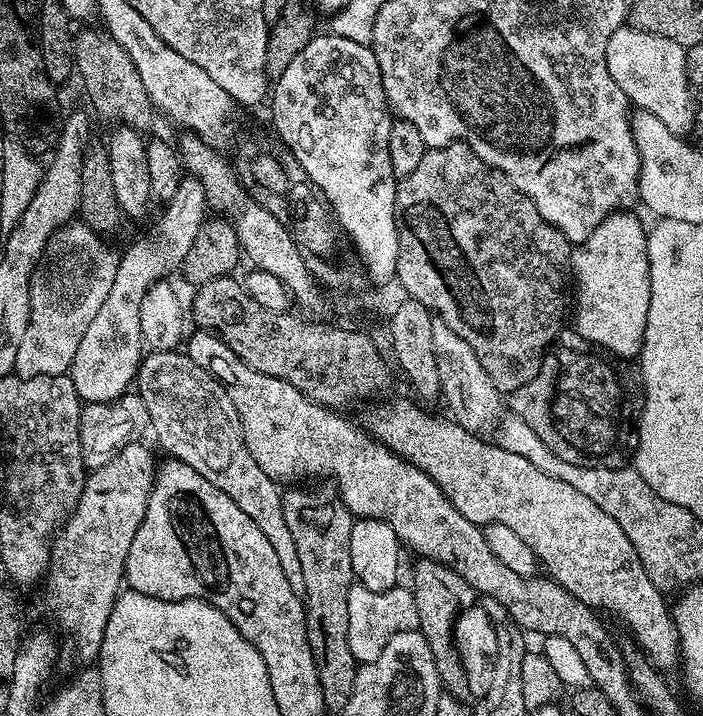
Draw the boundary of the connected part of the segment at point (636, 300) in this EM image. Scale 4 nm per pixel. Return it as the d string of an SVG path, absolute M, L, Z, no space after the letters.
M617 210L612 215L606 217L603 222L590 234L590 238L583 240L581 244L575 245L572 249L570 261L570 272L576 276L576 332L584 340L589 340L592 344L601 344L604 348L609 348L616 356L639 357L640 349L644 346L644 331L646 330L646 318L650 314L650 262L648 261L648 234L645 225L640 225L640 220L628 210Z

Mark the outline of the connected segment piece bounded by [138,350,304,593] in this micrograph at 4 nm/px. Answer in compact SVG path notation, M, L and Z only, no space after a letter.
M152 350L140 361L138 395L146 402L146 410L152 419L151 431L153 433L156 431L164 439L165 446L172 451L169 453L179 460L184 460L194 470L198 470L202 478L218 486L218 490L222 490L222 494L231 498L238 506L238 510L242 510L242 514L250 514L254 526L258 526L258 530L266 534L270 546L274 546L274 554L278 554L278 562L282 566L282 574L286 574L286 582L290 582L295 592L303 593L302 562L298 562L298 549L294 547L290 526L286 526L281 485L265 474L262 466L258 466L258 462L254 462L244 441L238 410L234 410L234 402L230 402L227 388L208 371L205 365L191 360L187 351Z

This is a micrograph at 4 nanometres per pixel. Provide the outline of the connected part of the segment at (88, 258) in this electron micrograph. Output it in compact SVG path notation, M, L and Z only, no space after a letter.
M69 222L52 233L48 246L44 249L44 259L32 274L30 322L22 338L22 346L18 346L18 358L14 358L15 375L22 378L63 376L71 369L74 354L78 350L78 345L82 343L82 334L86 334L90 322L94 322L98 310L102 310L102 302L106 302L110 286L114 286L118 256L108 249L108 244L104 240L107 239L101 233L83 222Z

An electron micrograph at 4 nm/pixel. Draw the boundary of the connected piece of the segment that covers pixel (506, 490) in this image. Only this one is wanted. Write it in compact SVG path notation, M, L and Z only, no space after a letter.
M396 400L393 404L382 405L380 412L369 414L366 431L391 452L397 452L404 460L418 466L418 470L422 470L442 490L462 518L481 526L502 523L514 530L530 546L539 563L544 568L548 567L547 575L557 584L586 606L604 614L609 612L628 624L632 631L631 639L644 649L648 661L656 669L669 670L680 664L680 632L672 621L670 604L664 601L667 600L665 593L658 591L654 582L650 582L650 574L646 574L630 538L626 538L626 530L622 530L622 526L618 526L618 522L614 522L614 518L610 518L598 502L590 502L590 498L586 498L582 490L574 490L570 482L562 482L538 470L534 462L518 454L510 454L510 450L500 447L499 443L470 434L455 419L443 420L440 416L431 416L426 409L419 408L424 406L416 404Z

